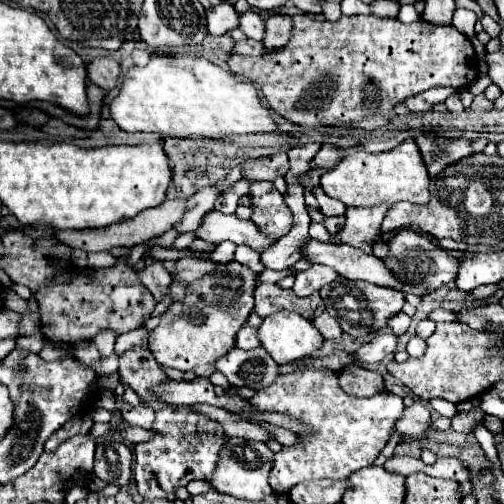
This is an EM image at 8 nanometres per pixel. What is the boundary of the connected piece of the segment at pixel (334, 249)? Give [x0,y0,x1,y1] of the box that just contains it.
[305,240,433,296]

